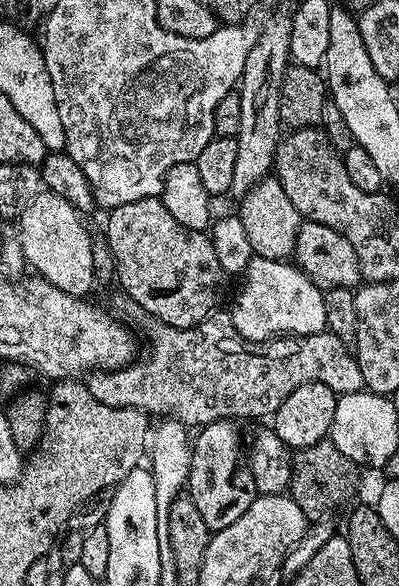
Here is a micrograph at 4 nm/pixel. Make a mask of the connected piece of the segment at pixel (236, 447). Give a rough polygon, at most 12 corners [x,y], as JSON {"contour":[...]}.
{"contour":[[229,420],[192,442],[186,492],[211,533],[258,495]]}

